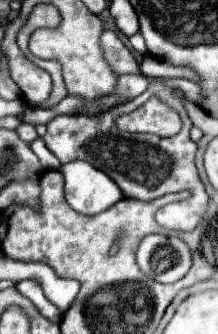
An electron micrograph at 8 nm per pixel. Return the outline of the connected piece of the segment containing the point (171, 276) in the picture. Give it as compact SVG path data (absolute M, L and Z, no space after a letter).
M151 235L139 243L137 265L147 277L159 283L175 283L187 273L191 253L177 237Z

